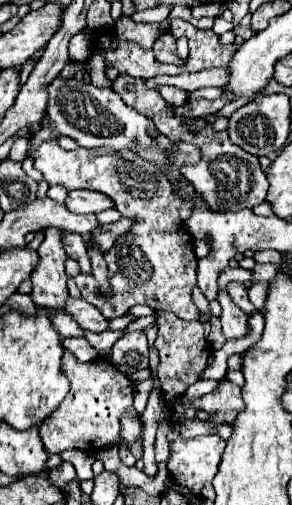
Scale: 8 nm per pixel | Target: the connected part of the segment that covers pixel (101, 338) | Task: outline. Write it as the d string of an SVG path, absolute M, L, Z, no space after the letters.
M84 330L84 338L90 342L90 346L94 346L98 352L106 352L112 348L112 344L122 336L120 330L112 332L112 330L106 330L106 332L90 332L90 330Z

